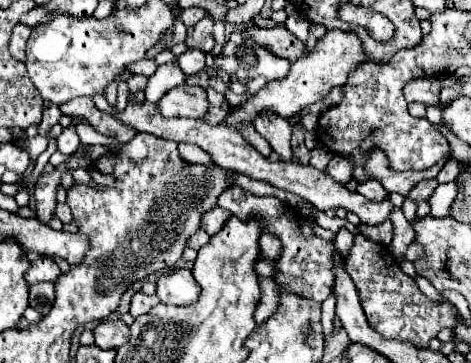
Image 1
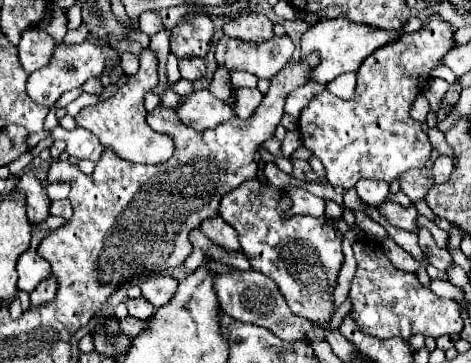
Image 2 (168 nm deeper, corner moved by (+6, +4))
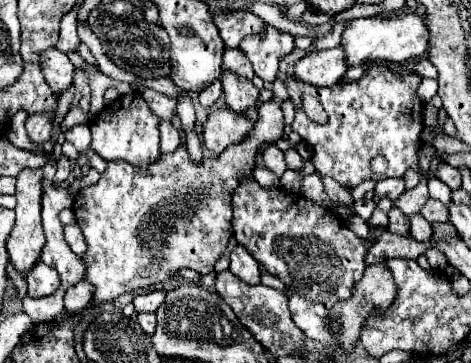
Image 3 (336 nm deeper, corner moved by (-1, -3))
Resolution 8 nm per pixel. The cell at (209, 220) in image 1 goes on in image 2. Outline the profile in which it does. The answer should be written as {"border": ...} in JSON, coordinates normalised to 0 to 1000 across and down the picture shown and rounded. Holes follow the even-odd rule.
{"border":[[[452,598],[452,609],[435,609],[427,620],[427,636],[465,680],[473,680],[486,697],[503,697],[512,691],[503,642],[495,636],[495,625],[486,614],[478,614],[469,598]]]}

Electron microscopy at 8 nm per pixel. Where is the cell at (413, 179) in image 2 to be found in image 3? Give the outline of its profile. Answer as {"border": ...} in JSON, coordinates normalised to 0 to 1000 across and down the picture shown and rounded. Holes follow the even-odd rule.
{"border":[[[909,545],[904,562],[892,573],[892,590],[909,606],[909,612],[947,612],[951,606],[951,579],[947,567],[926,551],[926,545]]]}

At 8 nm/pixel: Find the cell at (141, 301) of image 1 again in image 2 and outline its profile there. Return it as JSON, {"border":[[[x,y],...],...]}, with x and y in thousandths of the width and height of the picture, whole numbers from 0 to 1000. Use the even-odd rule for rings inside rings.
{"border":[[[295,818],[295,824],[270,824],[265,840],[270,840],[278,873],[291,873],[291,879],[308,884],[308,879],[321,879],[329,868],[329,846],[316,840],[316,829],[308,829],[304,818]]]}

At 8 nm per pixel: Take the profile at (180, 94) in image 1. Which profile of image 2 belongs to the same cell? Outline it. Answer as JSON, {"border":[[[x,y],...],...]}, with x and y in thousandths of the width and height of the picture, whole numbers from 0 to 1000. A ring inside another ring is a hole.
{"border":[[[431,245],[406,256],[397,278],[376,300],[376,317],[393,344],[410,350],[414,361],[435,361],[499,322],[499,306],[490,300],[490,289]]]}

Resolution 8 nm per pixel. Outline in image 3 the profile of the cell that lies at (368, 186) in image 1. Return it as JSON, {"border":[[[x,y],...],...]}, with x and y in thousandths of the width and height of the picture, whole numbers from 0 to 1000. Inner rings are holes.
{"border":[[[815,490],[803,496],[794,512],[794,545],[824,545],[841,551],[858,529],[858,496],[854,490]]]}

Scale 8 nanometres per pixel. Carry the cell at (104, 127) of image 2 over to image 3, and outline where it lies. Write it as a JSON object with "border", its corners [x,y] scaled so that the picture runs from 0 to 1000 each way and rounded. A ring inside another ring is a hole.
{"border":[[[297,253],[255,264],[191,336],[195,364],[191,408],[208,419],[221,441],[268,441],[289,463],[314,463],[314,452],[327,452],[344,430],[335,336],[340,325],[323,314]]]}

